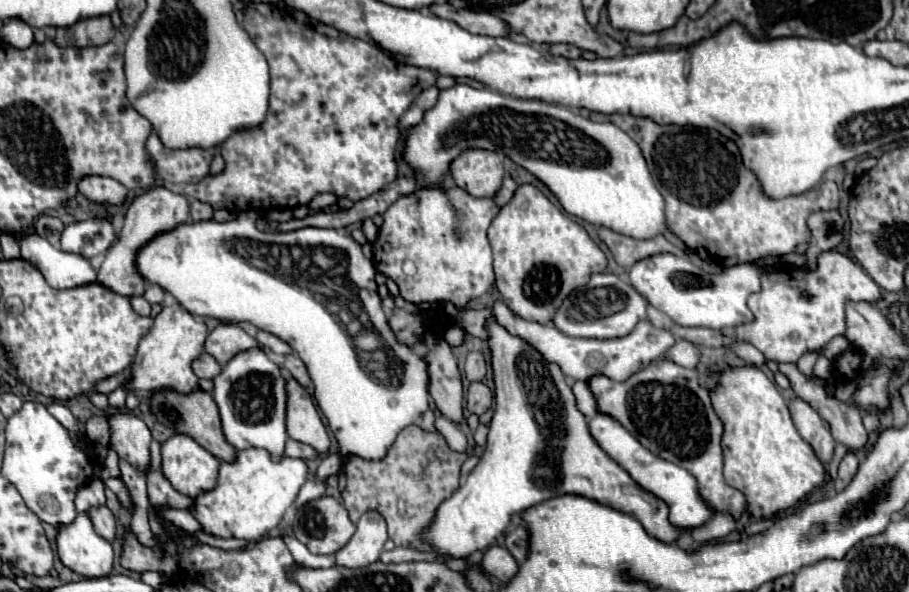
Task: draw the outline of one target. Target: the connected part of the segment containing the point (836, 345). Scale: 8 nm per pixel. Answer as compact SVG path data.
M845 336L833 338L820 352L831 361L834 361L842 352L849 347L849 342Z

